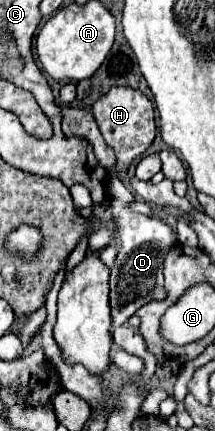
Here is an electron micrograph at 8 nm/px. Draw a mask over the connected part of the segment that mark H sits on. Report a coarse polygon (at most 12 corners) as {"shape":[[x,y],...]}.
{"shape":[[111,87],[93,105],[117,173],[155,139],[151,101]]}

